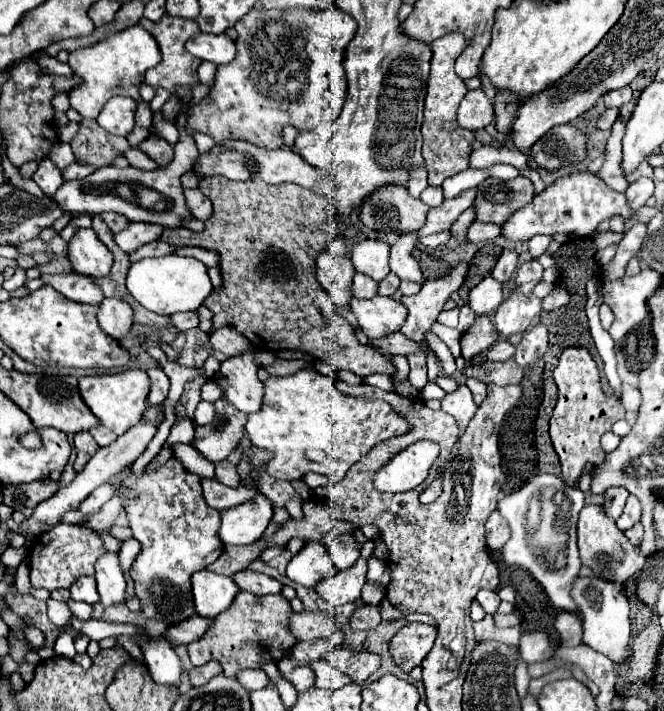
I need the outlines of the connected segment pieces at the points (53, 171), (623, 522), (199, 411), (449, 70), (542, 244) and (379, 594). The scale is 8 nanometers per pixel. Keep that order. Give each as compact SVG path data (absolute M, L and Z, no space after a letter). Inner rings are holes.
M44 158L40 164L38 164L38 170L34 172L32 180L44 190L44 194L48 196L54 196L54 192L64 184L62 180L62 174L60 174L60 168L50 160L50 158Z
M630 496L628 502L626 502L626 508L622 512L622 516L616 520L618 528L622 532L626 532L628 528L632 528L636 522L640 522L640 516L642 516L642 506L640 506L640 500L636 496Z
M200 402L194 412L192 422L194 422L194 426L204 426L204 424L212 422L212 418L214 418L214 406L210 402Z
M444 34L442 38L434 40L432 44L432 70L428 78L428 94L426 94L426 106L424 106L424 122L422 122L422 156L428 166L428 184L440 186L446 178L462 172L468 168L468 156L470 156L470 144L474 142L474 134L466 128L460 128L456 120L456 112L460 106L460 100L468 92L462 78L454 72L454 62L462 54L462 48L466 48L464 34Z
M534 236L532 240L528 240L528 252L530 252L530 256L538 258L540 254L544 254L550 242L552 242L550 236Z
M366 582L364 588L362 588L362 600L364 600L364 604L378 604L384 596L386 596L386 592L384 592L384 588L380 584Z

